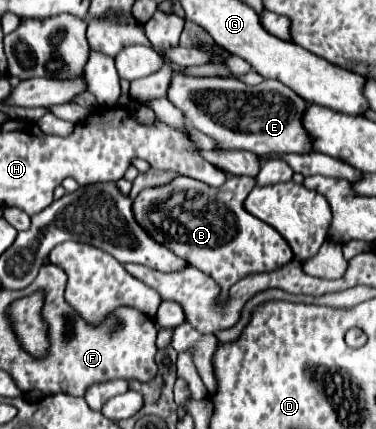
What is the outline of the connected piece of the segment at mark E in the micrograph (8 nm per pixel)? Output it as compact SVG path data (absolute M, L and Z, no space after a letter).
M174 74L168 100L182 110L184 118L194 124L194 128L212 136L218 142L218 148L250 150L258 156L314 152L312 136L302 126L302 116L310 104L278 80L264 80L258 86L248 86L234 78Z

